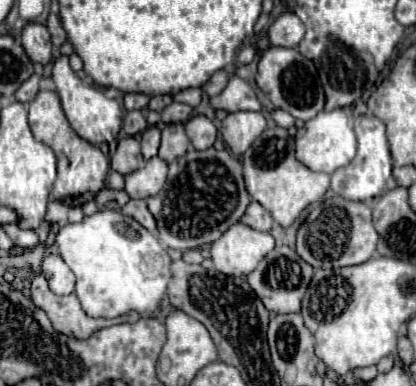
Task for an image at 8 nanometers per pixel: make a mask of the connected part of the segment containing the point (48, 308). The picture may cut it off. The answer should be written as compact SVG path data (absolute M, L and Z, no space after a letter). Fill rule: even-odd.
M37 273L31 281L31 299L39 309L43 309L47 313L47 317L57 333L63 333L63 335L75 337L75 339L87 339L97 329L103 329L103 327L109 327L115 323L135 323L139 319L139 313L135 313L135 311L131 311L127 315L119 315L115 319L89 317L81 309L79 299L75 295L61 297L61 295L51 293L43 273Z

